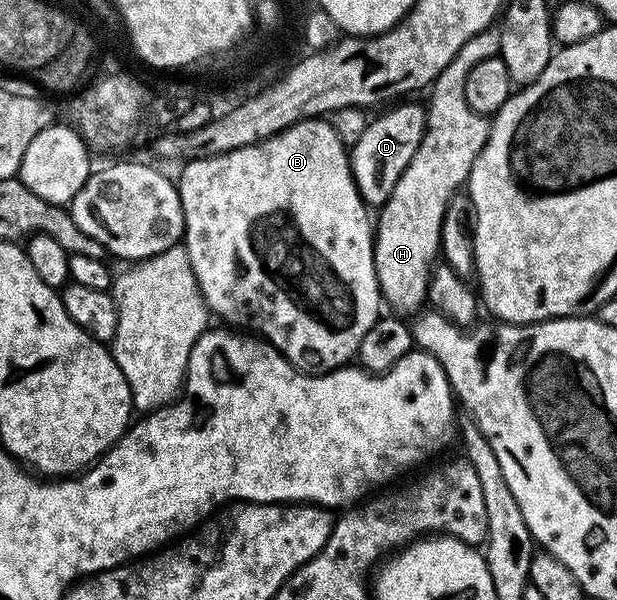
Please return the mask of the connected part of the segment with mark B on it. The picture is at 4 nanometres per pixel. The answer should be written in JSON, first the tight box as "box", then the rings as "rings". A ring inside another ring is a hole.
{"box":[176,119,380,375],"rings":[[[326,119],[297,121],[275,137],[267,141],[258,141],[255,145],[245,145],[215,157],[196,157],[185,162],[182,174],[176,177],[180,203],[183,209],[184,248],[188,251],[188,263],[192,263],[192,271],[196,275],[196,283],[200,287],[206,307],[219,322],[242,331],[249,331],[270,342],[274,348],[286,356],[286,360],[295,369],[301,369],[311,375],[330,373],[333,369],[341,369],[355,360],[360,339],[368,335],[368,327],[376,323],[380,316],[380,294],[378,292],[378,276],[374,266],[374,231],[372,213],[363,201],[354,182],[350,170],[350,158],[347,146],[342,146],[338,133]]]}

